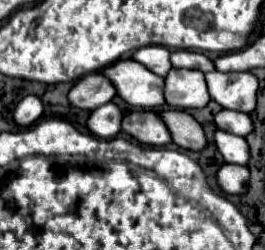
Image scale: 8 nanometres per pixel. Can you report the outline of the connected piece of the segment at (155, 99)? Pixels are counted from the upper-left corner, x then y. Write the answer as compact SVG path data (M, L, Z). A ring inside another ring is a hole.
M121 59L103 71L123 101L135 107L155 109L165 105L165 79L153 75L145 65L135 59Z

